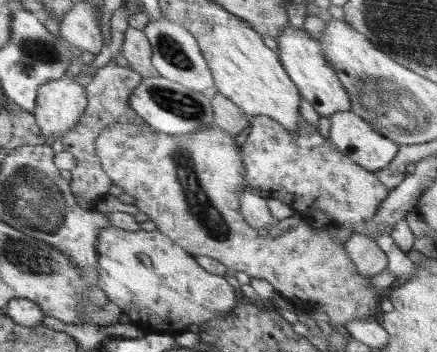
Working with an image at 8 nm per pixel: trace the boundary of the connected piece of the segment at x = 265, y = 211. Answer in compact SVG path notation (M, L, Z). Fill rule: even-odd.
M246 183L244 185L244 191L240 194L240 207L245 222L253 228L270 229L276 222L271 216L266 199Z

